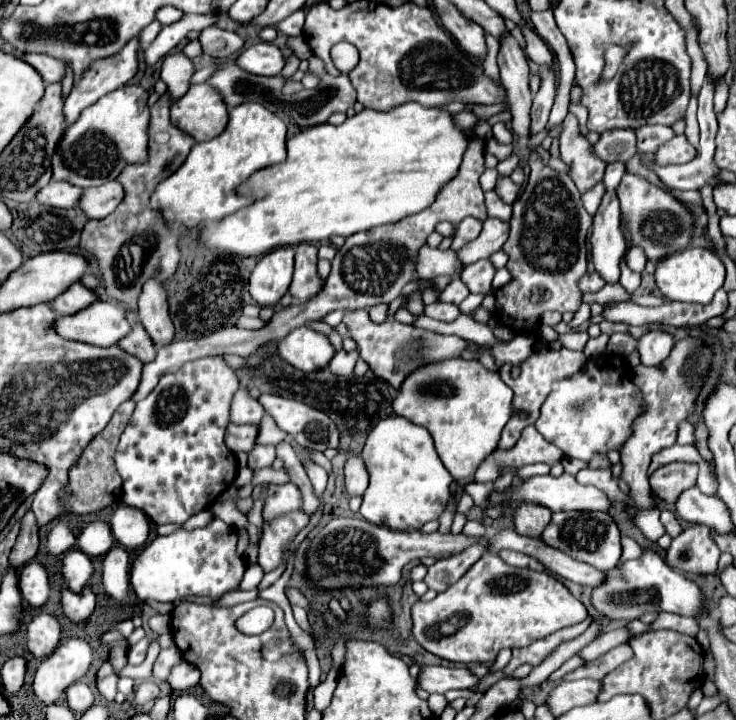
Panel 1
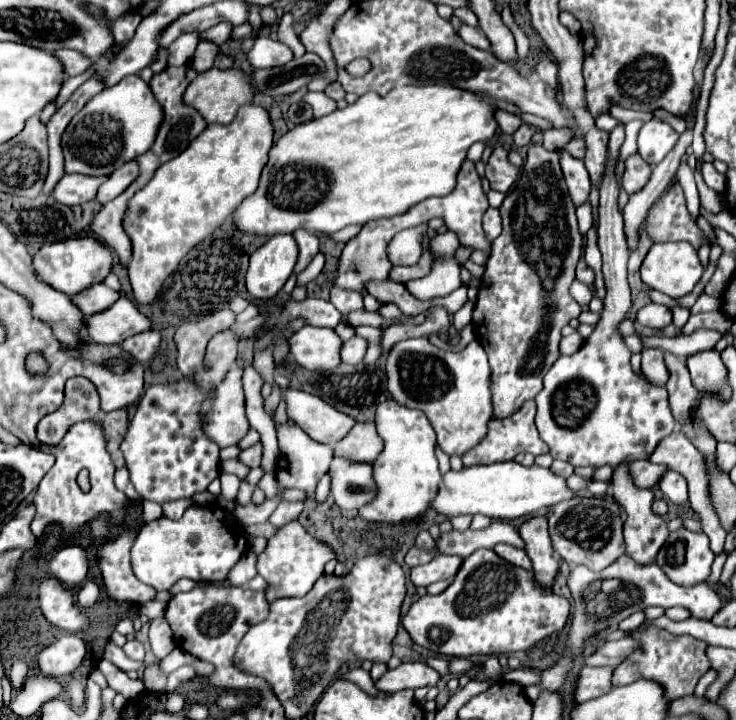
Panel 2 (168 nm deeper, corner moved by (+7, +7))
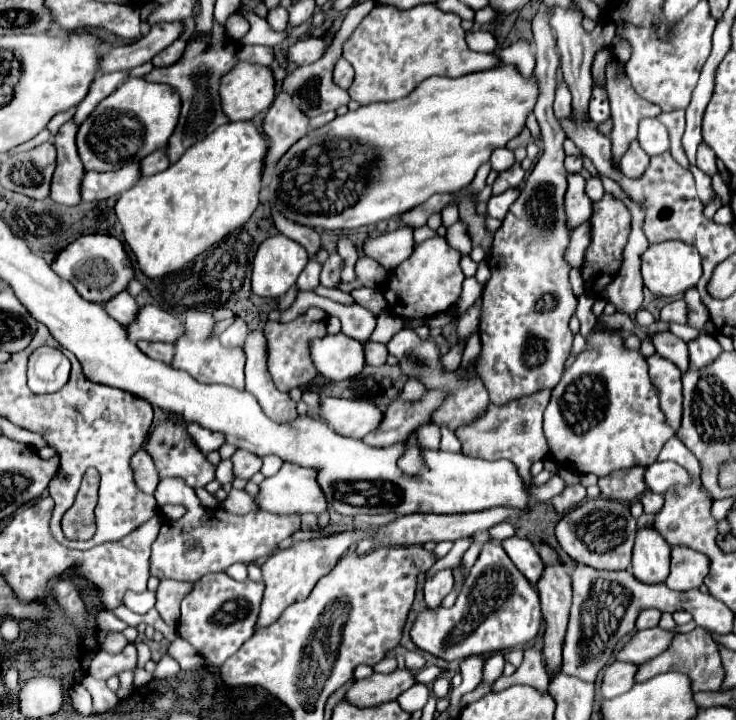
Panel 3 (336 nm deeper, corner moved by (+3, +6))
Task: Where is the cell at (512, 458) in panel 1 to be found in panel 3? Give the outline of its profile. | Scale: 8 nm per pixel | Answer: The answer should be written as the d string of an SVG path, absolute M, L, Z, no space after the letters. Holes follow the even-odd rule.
M541 389L539 393L531 393L527 397L519 397L509 401L507 405L489 403L483 415L477 417L471 425L461 425L455 429L457 439L461 441L461 453L467 457L479 457L487 461L509 459L517 469L523 481L531 481L531 465L539 459L547 457L547 441L543 435L543 411L547 401L551 399L551 389Z

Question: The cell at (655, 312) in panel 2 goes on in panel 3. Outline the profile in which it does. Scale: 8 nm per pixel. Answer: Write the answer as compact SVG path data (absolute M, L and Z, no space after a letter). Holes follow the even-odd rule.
M677 299L669 305L665 305L661 309L661 321L669 323L669 321L675 321L675 323L683 323L687 325L687 303L683 299Z

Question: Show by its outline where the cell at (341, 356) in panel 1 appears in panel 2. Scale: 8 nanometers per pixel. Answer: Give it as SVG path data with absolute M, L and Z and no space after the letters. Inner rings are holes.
M353 336L351 340L343 342L343 348L341 348L341 362L343 364L359 364L363 360L363 354L367 350L367 340L359 338L359 336Z

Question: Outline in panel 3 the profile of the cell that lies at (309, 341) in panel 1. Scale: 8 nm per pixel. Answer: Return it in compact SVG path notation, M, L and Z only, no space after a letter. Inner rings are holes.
M343 333L311 341L311 355L319 373L333 381L351 379L365 367L363 343Z

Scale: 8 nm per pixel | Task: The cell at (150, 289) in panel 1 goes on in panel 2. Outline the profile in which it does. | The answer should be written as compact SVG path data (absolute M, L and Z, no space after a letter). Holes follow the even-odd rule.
M243 104L235 116L235 120L227 126L207 126L201 136L197 136L183 154L163 164L155 176L141 188L131 200L127 214L123 218L125 232L131 236L133 242L133 258L127 266L129 282L133 286L133 296L137 304L147 306L155 300L157 292L161 290L165 278L177 268L179 260L203 238L213 234L231 214L233 210L257 190L259 174L267 164L269 150L273 146L273 122L269 112L257 104Z

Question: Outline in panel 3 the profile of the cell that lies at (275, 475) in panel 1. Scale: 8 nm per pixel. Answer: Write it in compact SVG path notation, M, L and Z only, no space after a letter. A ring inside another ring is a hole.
M221 461L215 469L215 475L217 475L215 479L219 483L231 483L233 481L233 465L229 461Z

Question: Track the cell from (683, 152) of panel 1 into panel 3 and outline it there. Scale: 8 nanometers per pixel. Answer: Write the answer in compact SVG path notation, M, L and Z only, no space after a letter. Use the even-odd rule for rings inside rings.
M643 119L639 121L639 145L647 155L659 155L669 149L669 135L659 119Z

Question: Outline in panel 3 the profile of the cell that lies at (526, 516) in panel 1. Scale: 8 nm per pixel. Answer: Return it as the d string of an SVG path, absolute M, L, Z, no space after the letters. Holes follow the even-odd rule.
M549 545L539 547L539 555L545 561L545 571L537 583L539 599L541 599L541 611L545 617L545 633L543 633L543 663L549 671L549 679L555 677L561 669L561 649L565 641L565 631L567 631L567 621L569 621L569 609L571 609L571 577L567 575L565 567L561 565L557 553Z

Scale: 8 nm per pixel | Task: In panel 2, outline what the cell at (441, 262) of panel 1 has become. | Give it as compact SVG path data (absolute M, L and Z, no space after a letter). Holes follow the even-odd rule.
M419 224L415 228L399 232L393 242L389 244L389 260L393 266L411 266L419 262L419 256L423 254L423 236L427 234L427 224Z

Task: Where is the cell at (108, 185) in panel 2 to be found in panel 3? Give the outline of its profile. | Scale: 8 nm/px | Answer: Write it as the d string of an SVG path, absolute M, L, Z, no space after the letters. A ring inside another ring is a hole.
M159 149L159 151L147 155L147 157L141 161L141 173L143 173L143 177L147 177L147 175L153 175L153 173L159 173L159 171L167 169L169 165L171 165L171 163L169 163L169 159L167 159L167 155L165 155L165 149Z

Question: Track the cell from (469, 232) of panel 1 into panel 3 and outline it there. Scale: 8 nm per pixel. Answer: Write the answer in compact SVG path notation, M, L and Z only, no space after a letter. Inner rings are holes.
M431 237L413 247L407 261L389 271L383 297L387 309L401 319L425 319L451 309L461 297L461 283L465 279L459 267L461 253L445 241L445 237Z

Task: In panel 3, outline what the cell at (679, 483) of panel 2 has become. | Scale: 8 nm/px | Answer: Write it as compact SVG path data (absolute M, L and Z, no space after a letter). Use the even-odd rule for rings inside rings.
M653 463L645 469L645 485L653 493L663 493L671 485L689 483L689 473L677 463Z

